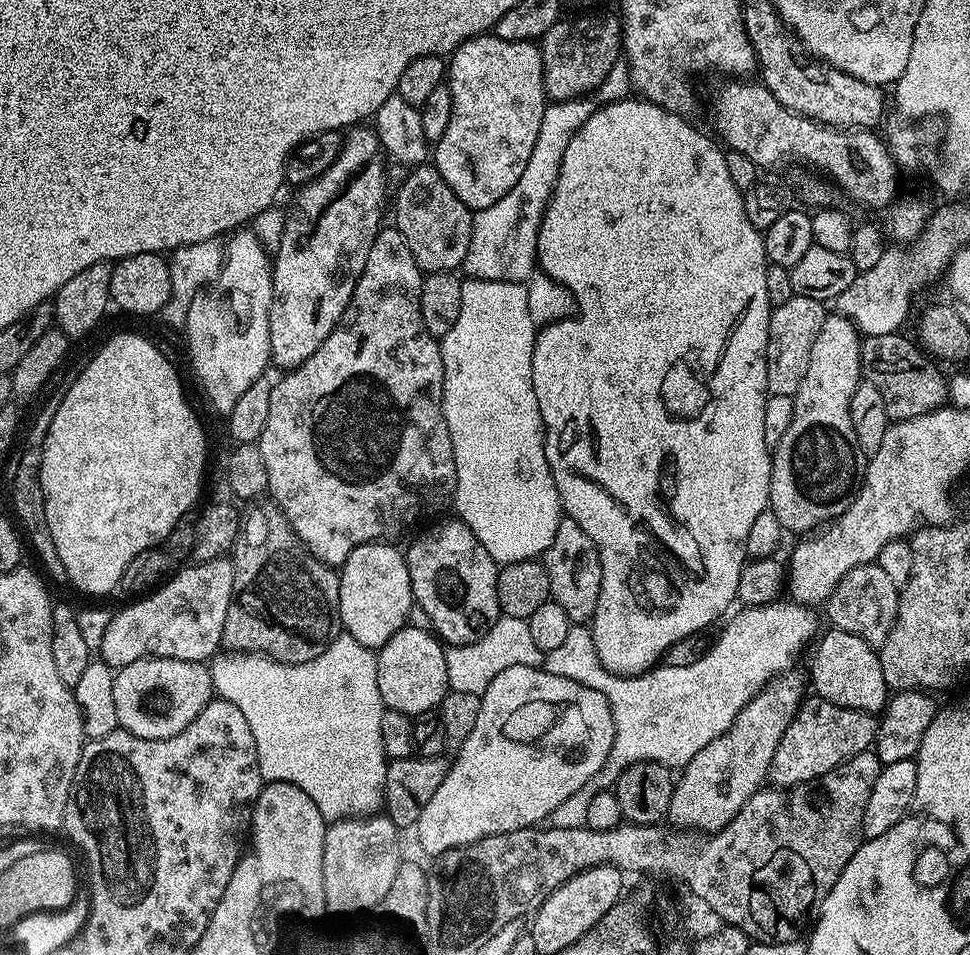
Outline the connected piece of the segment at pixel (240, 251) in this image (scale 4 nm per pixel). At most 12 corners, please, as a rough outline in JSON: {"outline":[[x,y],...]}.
{"outline":[[255,231],[188,307],[183,331],[212,408],[269,371],[272,266]]}

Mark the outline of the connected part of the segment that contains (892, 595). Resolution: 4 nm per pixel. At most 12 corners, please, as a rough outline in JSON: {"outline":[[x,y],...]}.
{"outline":[[880,564],[851,568],[826,601],[829,625],[879,646],[898,585]]}

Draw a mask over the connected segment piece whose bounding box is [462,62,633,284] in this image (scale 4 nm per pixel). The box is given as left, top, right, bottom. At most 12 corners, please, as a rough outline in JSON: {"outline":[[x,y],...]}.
{"outline":[[618,62],[581,98],[545,103],[518,182],[473,215],[472,280],[528,282],[570,138],[627,100]]}

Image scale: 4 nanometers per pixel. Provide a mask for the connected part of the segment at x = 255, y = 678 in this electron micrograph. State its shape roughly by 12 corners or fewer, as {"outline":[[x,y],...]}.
{"outline":[[373,649],[301,664],[231,650],[215,695],[263,779],[328,822],[379,813],[389,761]]}

